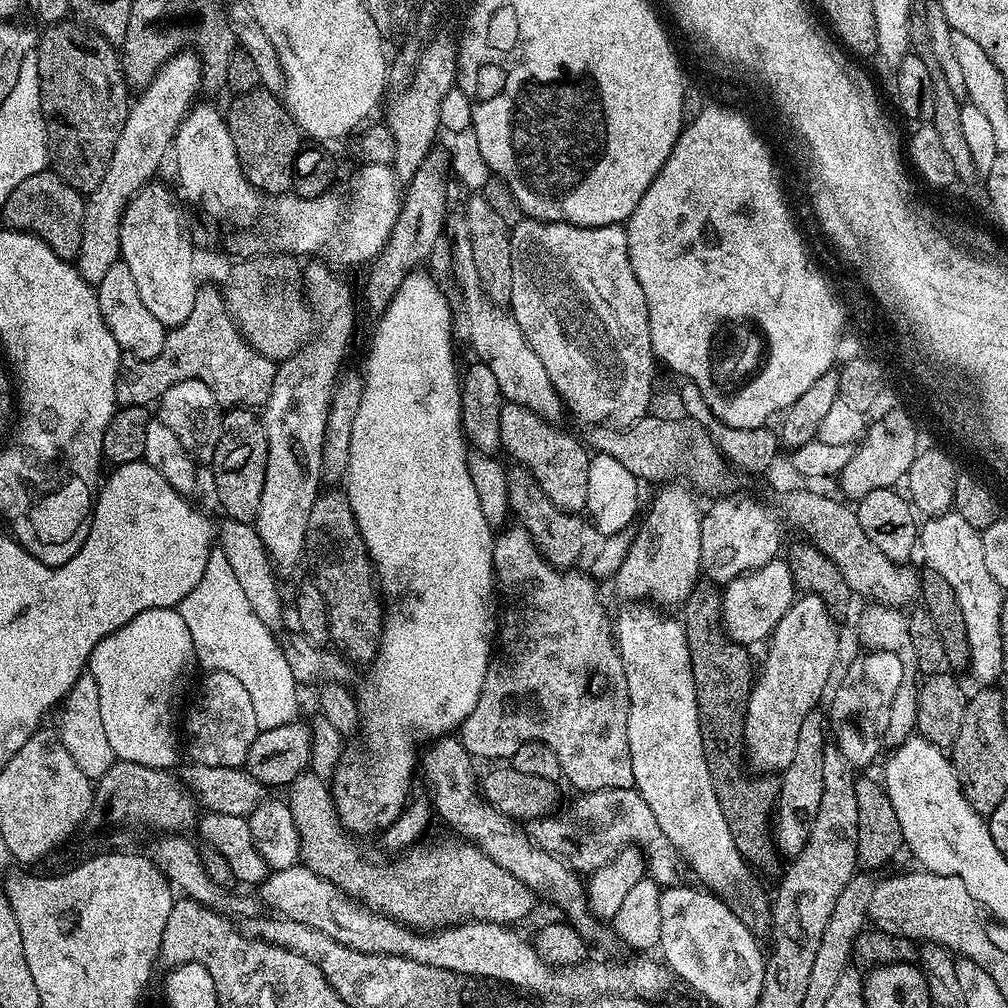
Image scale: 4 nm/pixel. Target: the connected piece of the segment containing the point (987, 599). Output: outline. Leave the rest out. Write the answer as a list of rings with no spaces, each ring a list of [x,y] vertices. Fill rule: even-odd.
[[[943,512],[940,516],[929,517],[919,529],[917,549],[927,550],[927,567],[931,571],[942,574],[950,586],[954,586],[954,594],[958,598],[958,606],[962,610],[962,618],[966,622],[966,638],[970,642],[970,672],[980,679],[984,686],[997,683],[1000,671],[1005,671],[1002,662],[1002,630],[1000,615],[1002,602],[1006,599],[993,575],[986,570],[985,557],[982,550],[981,533],[966,518],[955,512]]]

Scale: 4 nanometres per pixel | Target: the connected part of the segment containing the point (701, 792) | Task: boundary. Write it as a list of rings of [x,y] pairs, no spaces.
[[[628,602],[623,605],[624,609],[620,612],[620,617],[614,620],[614,639],[617,648],[620,649],[620,661],[626,674],[626,690],[628,691],[628,721],[626,722],[626,738],[630,738],[630,762],[634,766],[634,787],[639,792],[640,797],[654,810],[654,818],[666,834],[666,838],[676,848],[676,851],[683,863],[692,867],[693,872],[700,876],[700,881],[707,889],[732,896],[735,892],[748,892],[752,888],[752,872],[744,855],[734,846],[734,834],[730,834],[730,826],[726,822],[726,816],[722,814],[722,806],[718,802],[716,787],[710,774],[710,766],[706,762],[706,754],[702,746],[702,730],[700,729],[700,719],[698,718],[698,698],[694,690],[694,674],[690,666],[690,650],[686,642],[683,623],[672,616],[663,616],[659,607],[653,606],[648,602]]]

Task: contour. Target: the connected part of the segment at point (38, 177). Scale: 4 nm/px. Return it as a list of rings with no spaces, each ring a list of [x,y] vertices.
[[[45,170],[30,174],[22,186],[18,186],[7,200],[3,201],[4,220],[13,232],[29,232],[42,238],[54,254],[63,260],[75,261],[82,246],[82,222],[86,207],[85,197],[75,188],[75,183],[68,183],[55,171]]]

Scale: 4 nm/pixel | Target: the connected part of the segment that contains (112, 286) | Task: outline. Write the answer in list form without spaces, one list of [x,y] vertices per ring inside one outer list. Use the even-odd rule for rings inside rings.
[[[118,262],[110,266],[106,278],[95,285],[98,306],[102,310],[102,318],[114,334],[114,342],[118,342],[121,353],[135,356],[137,360],[152,360],[166,348],[166,329],[154,314],[150,314],[149,308],[142,303],[142,297],[138,295],[138,285],[134,283],[134,274],[130,266]]]

